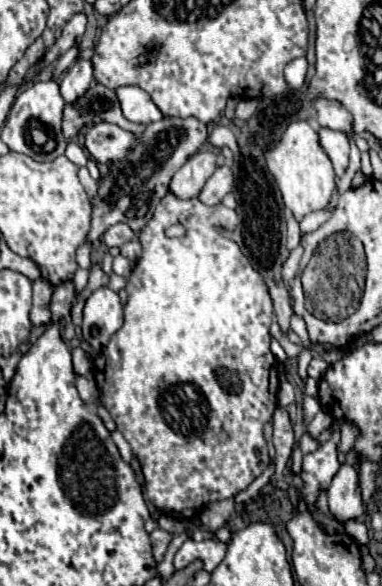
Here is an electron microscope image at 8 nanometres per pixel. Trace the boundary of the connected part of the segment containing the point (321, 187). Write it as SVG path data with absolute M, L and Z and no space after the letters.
M293 122L283 132L283 138L275 144L273 150L265 152L267 168L275 176L285 206L293 212L295 220L301 222L303 216L315 210L325 210L331 202L331 196L335 192L335 172L331 166L329 156L323 152L319 144L317 130L313 130L307 122Z

